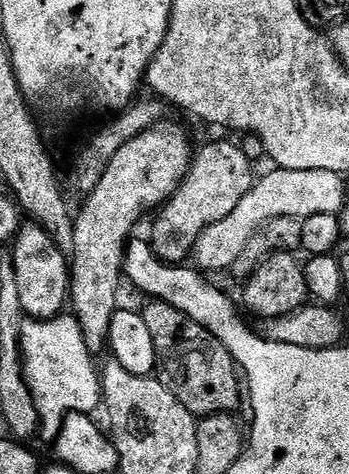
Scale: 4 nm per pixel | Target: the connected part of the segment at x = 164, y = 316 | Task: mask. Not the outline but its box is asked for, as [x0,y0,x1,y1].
[141,299,244,419]

